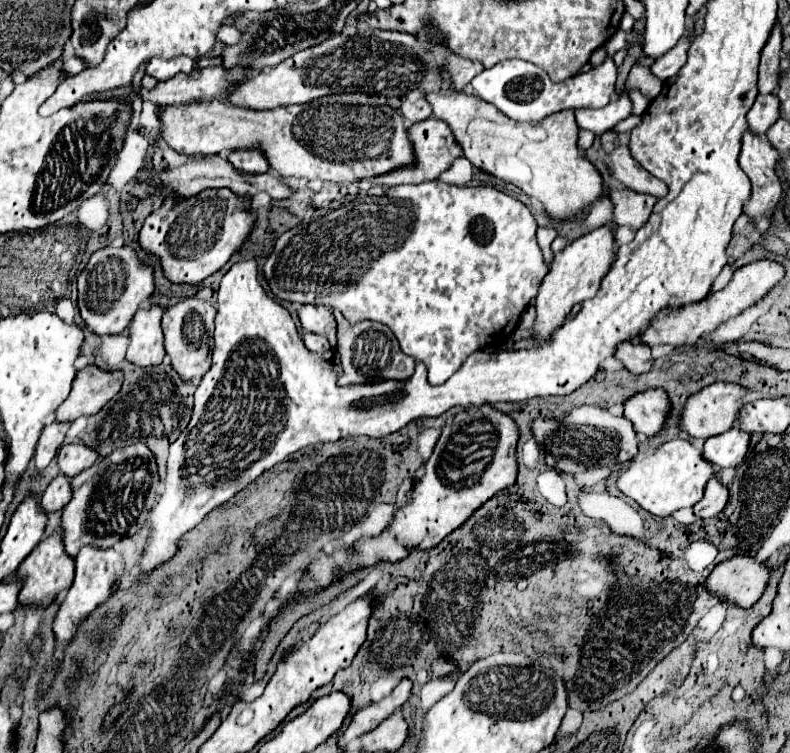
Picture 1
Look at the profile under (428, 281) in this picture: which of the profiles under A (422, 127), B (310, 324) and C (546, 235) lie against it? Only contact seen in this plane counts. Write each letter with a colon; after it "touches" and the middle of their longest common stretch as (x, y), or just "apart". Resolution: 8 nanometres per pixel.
A: touches (404, 183)
B: touches (319, 305)
C: touches (540, 249)

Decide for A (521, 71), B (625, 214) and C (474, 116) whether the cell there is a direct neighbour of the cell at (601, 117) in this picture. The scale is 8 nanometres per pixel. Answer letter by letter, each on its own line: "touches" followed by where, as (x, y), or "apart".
A: touches (593, 108)
B: apart
C: touches (575, 120)

